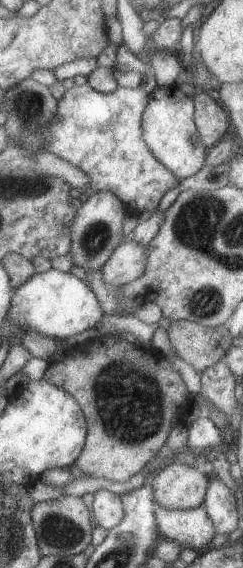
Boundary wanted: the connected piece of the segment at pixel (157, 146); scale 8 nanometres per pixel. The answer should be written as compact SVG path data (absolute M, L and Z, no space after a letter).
M157 86L142 115L143 139L151 153L181 180L194 176L206 165L207 147L201 141L195 123L194 98L185 94L179 86Z

